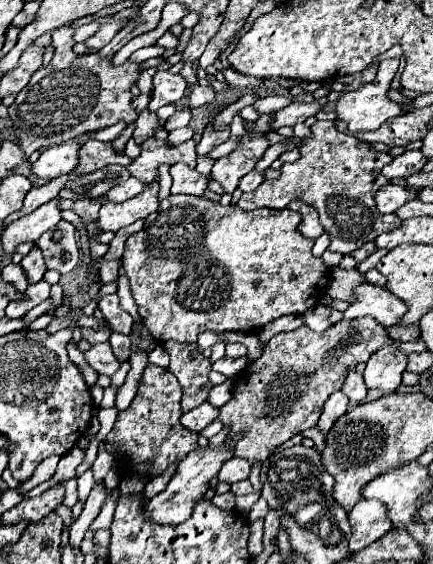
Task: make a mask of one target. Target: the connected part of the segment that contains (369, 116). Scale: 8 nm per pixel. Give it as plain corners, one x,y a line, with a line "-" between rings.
389,58
389,60
383,60
379,62
379,68
377,68
377,76
373,82
369,84
363,84
361,88
357,90
351,90
351,92
345,92
337,104
335,104
335,122
345,122
349,132
355,134
357,130
377,130
385,120
389,118
395,118
401,114
401,106
397,102
391,102
387,98
387,90
389,90
389,84
395,76
399,68
399,60
397,58

